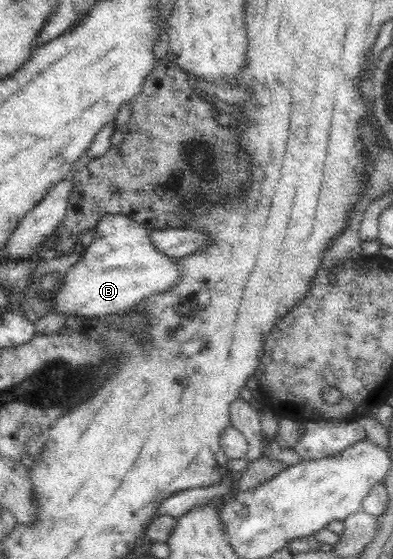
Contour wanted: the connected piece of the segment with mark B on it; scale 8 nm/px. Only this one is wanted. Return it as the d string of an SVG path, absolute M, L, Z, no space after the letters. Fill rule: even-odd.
M104 216L98 222L98 226L94 226L94 234L92 244L85 247L82 260L68 270L66 278L59 284L54 304L52 304L56 310L65 313L67 316L82 315L85 318L104 316L109 313L122 313L134 308L142 300L150 298L154 294L164 294L170 288L180 284L184 271L182 271L178 259L162 253L154 245L150 231L144 225L132 220L131 217Z

